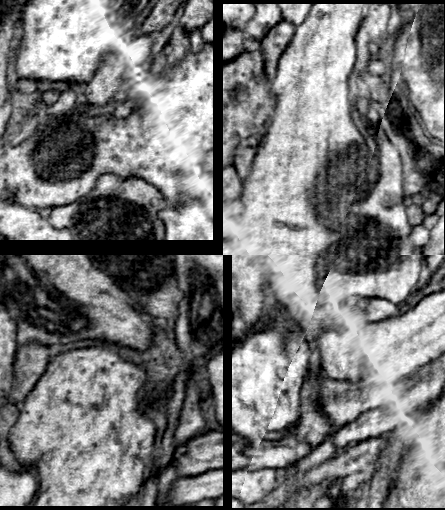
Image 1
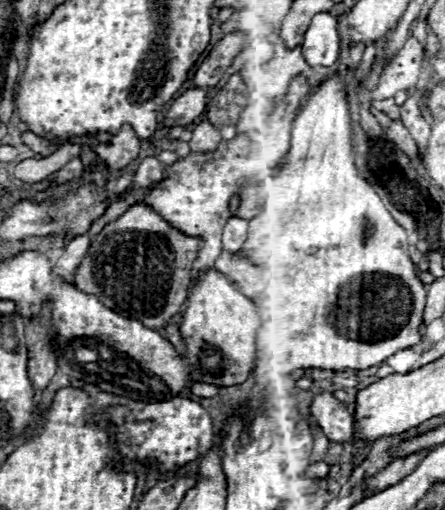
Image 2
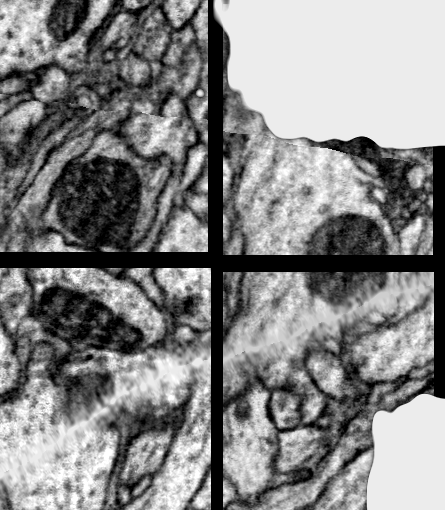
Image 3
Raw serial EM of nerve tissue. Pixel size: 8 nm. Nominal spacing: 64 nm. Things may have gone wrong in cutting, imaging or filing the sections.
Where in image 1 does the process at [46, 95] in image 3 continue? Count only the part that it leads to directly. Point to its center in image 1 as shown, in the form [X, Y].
[102, 88]

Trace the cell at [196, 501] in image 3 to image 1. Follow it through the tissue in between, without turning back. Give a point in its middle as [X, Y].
[251, 487]

